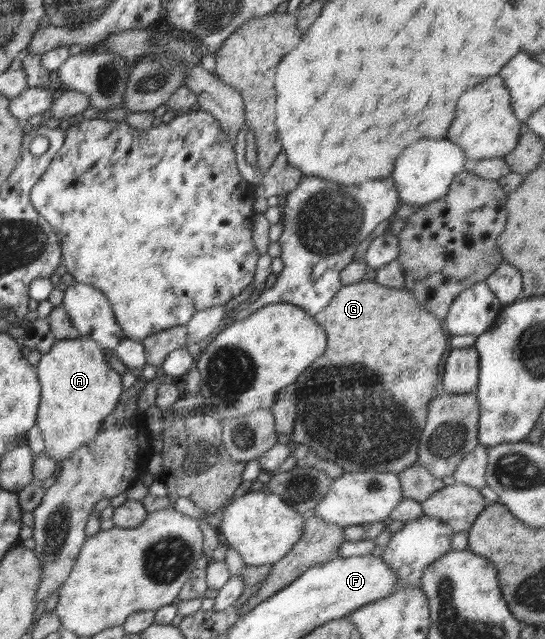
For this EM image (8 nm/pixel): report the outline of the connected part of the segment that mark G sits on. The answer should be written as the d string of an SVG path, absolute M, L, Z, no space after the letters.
M370 279L343 285L331 299L331 302L314 316L314 321L316 324L321 324L327 332L327 350L319 360L315 360L315 364L311 364L297 378L297 384L301 390L297 390L297 418L294 420L291 439L297 444L310 448L319 458L340 466L345 473L367 472L368 470L398 473L413 466L418 462L418 441L420 440L420 432L426 425L427 406L439 394L437 389L439 364L444 361L450 349L447 345L447 333L443 328L443 323L434 314L421 308L411 291L405 288L389 288L380 285L377 281L370 281Z

